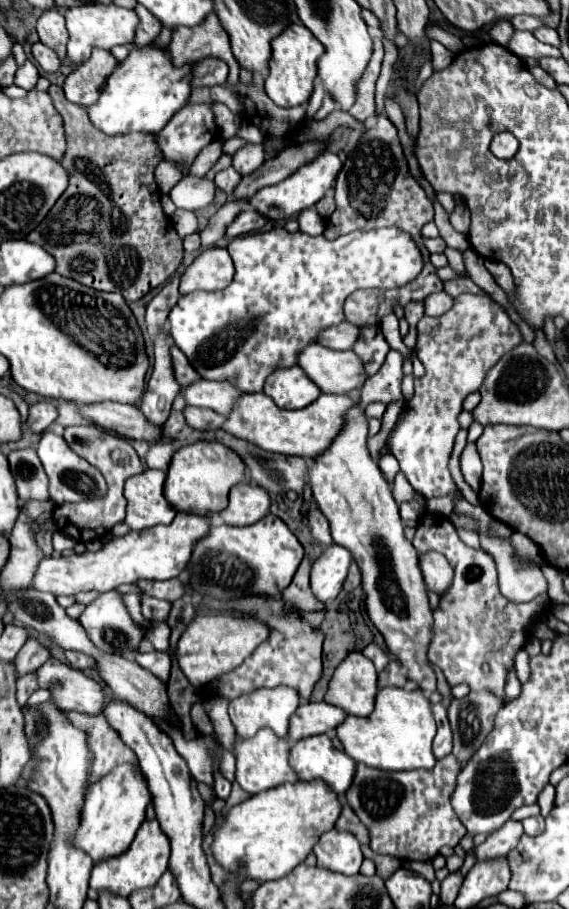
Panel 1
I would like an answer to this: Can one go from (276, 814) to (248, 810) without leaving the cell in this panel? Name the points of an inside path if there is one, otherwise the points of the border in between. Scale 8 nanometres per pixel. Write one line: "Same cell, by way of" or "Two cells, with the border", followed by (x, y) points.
Same cell, by way of (262, 815)

